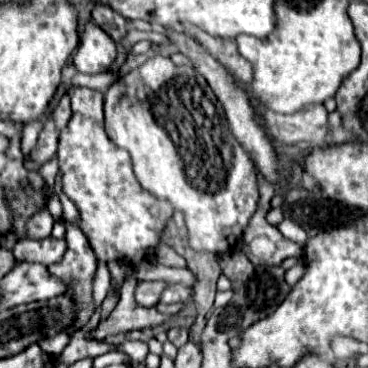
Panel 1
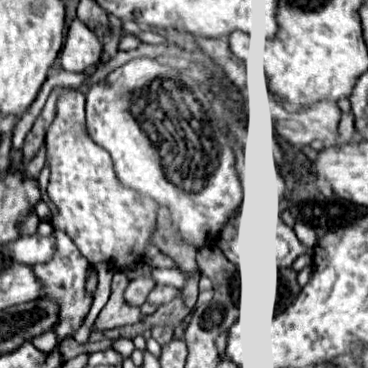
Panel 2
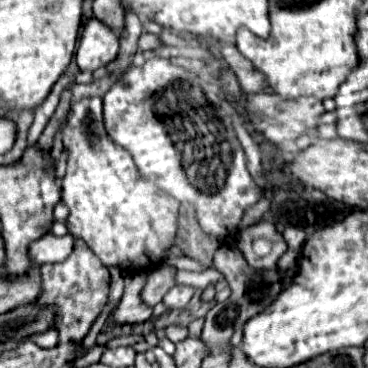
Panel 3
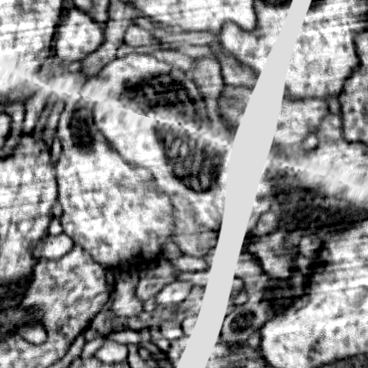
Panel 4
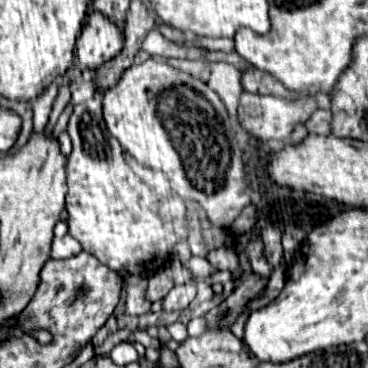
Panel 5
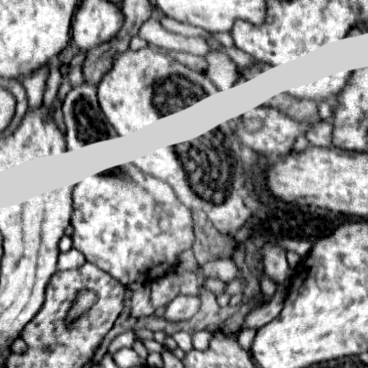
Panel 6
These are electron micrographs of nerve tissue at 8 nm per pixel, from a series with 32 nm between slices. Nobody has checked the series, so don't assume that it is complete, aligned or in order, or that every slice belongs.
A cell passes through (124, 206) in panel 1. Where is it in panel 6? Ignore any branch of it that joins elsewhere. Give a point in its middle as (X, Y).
(129, 223)

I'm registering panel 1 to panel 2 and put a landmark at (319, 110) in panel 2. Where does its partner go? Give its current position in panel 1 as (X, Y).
(305, 110)

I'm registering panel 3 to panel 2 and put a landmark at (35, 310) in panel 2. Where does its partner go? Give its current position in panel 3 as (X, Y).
(42, 310)

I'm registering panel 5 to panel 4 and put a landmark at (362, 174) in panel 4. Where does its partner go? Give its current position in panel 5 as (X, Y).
(355, 169)

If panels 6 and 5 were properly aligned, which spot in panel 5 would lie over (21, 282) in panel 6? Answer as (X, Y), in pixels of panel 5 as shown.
(16, 267)

